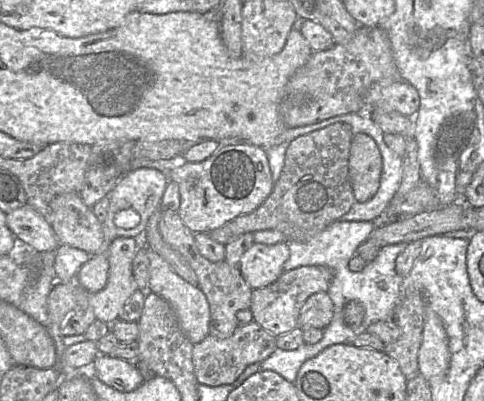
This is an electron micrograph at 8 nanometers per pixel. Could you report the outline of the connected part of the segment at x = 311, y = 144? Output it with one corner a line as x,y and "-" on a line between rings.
334,123
288,142
283,169
267,199
253,212
207,234
223,245
244,233
260,230
280,231
287,241
303,243
311,240
333,222
339,221
356,201
349,176
353,136
349,124

